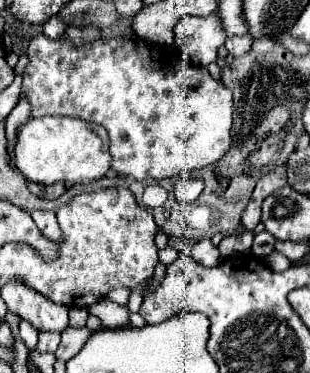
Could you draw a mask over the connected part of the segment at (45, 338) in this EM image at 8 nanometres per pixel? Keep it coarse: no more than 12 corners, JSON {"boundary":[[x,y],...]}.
{"boundary":[[40,333],[36,351],[52,353],[60,343],[58,333]]}

